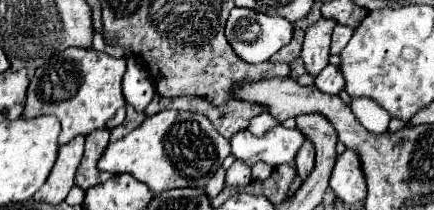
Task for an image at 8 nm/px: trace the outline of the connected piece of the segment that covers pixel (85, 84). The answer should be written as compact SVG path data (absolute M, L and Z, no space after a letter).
M70 47L42 67L36 69L30 79L24 117L32 119L38 115L56 115L62 123L60 145L68 143L76 135L88 135L100 127L116 127L126 117L126 101L122 95L122 75L126 73L126 59L112 57L104 51L76 49Z

